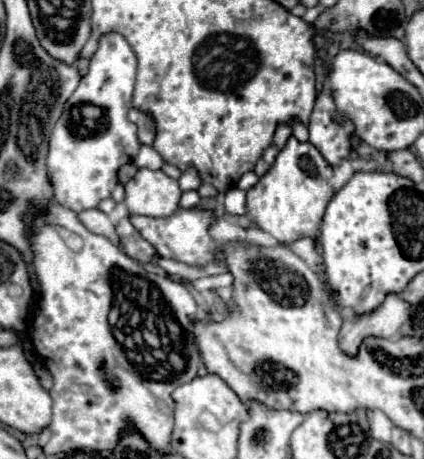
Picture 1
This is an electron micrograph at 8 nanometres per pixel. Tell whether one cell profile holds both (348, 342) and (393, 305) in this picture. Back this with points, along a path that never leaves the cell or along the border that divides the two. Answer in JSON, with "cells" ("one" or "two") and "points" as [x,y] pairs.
{"cells":"one","points":[[370,324]]}

